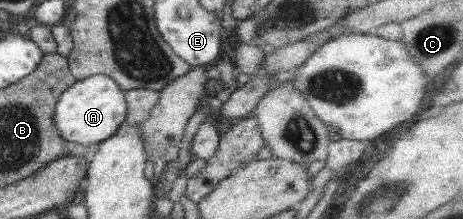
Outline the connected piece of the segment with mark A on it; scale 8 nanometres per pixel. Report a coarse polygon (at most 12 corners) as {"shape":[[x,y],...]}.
{"shape":[[105,74],[75,81],[54,125],[85,147],[126,120],[124,91]]}

